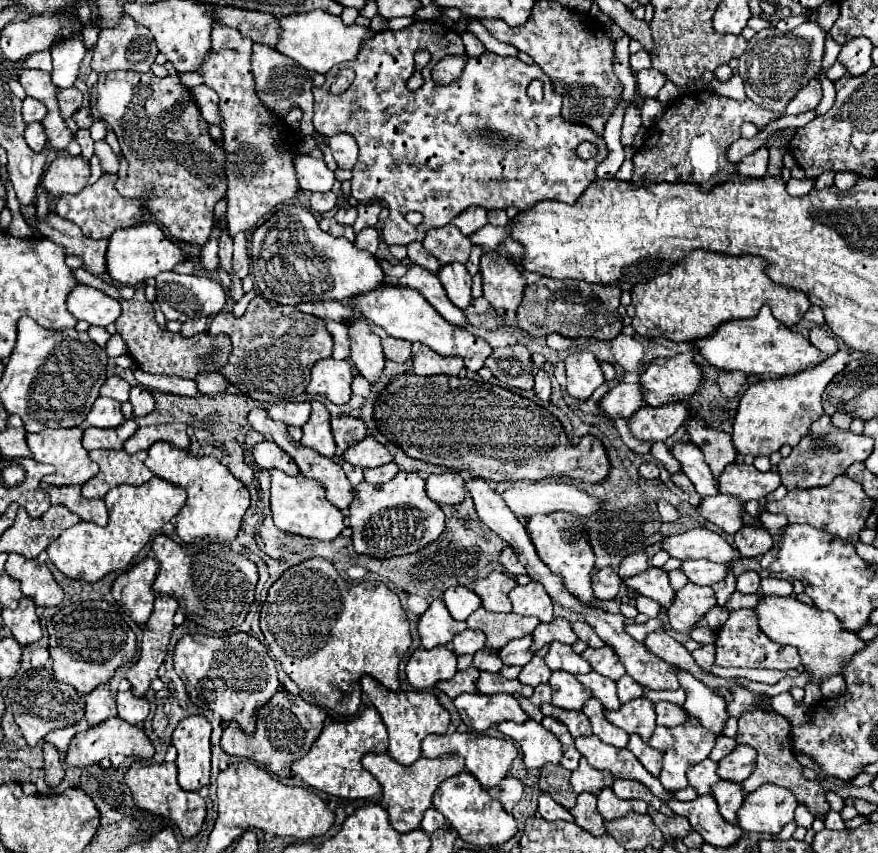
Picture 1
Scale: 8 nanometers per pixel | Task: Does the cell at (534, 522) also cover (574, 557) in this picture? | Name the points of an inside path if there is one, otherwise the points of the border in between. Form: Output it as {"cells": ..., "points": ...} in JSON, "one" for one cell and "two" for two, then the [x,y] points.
{"cells":"one","points":[[571,560]]}

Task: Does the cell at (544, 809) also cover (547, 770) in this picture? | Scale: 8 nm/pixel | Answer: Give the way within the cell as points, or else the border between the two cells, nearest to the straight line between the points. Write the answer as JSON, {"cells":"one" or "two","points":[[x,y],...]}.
{"cells":"two","points":[[543,794],[550,795],[550,797],[552,797],[554,801],[560,803],[562,807],[565,807],[566,809],[570,810]]}

